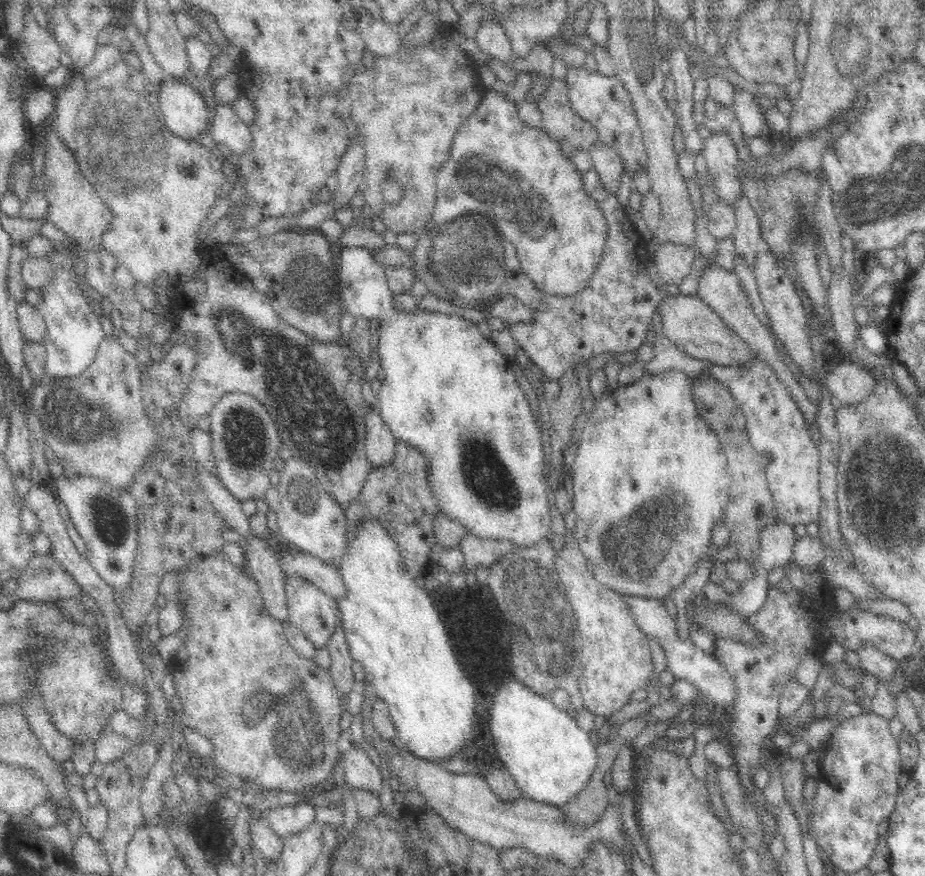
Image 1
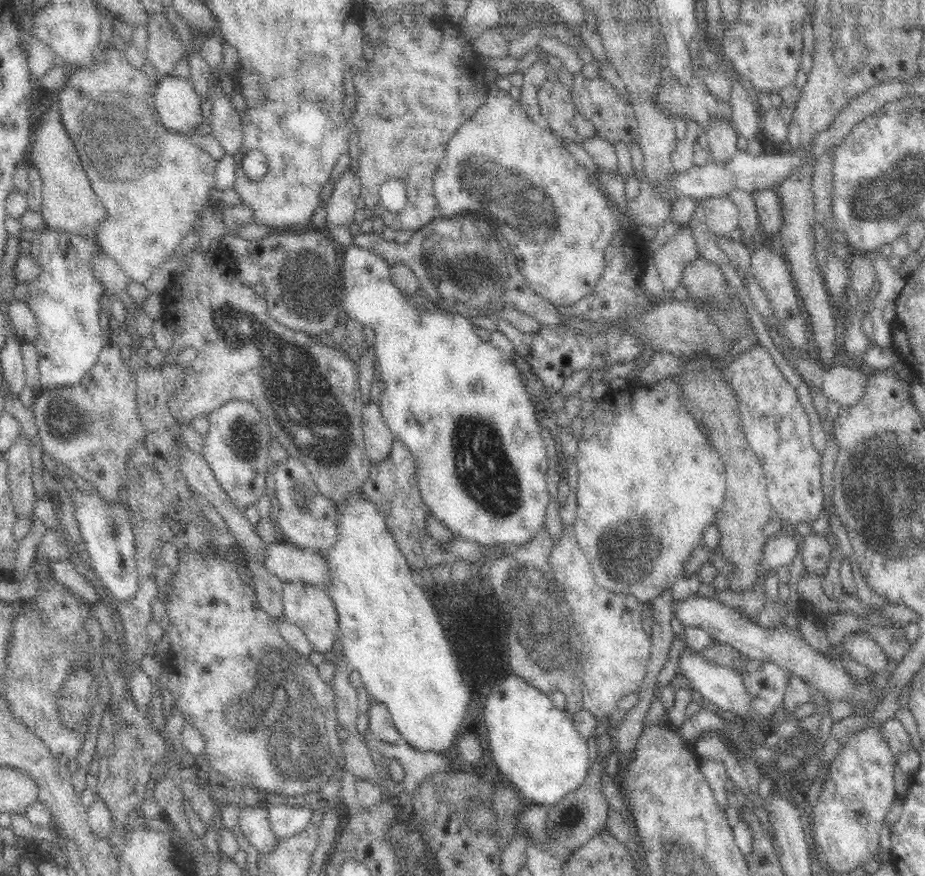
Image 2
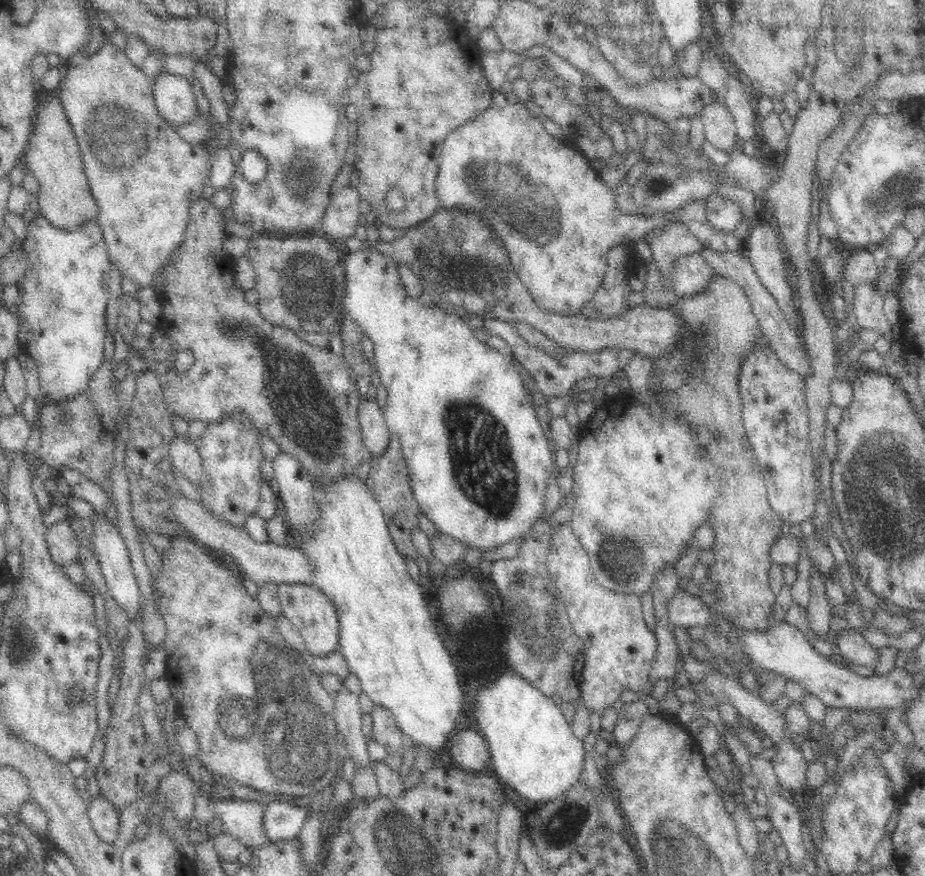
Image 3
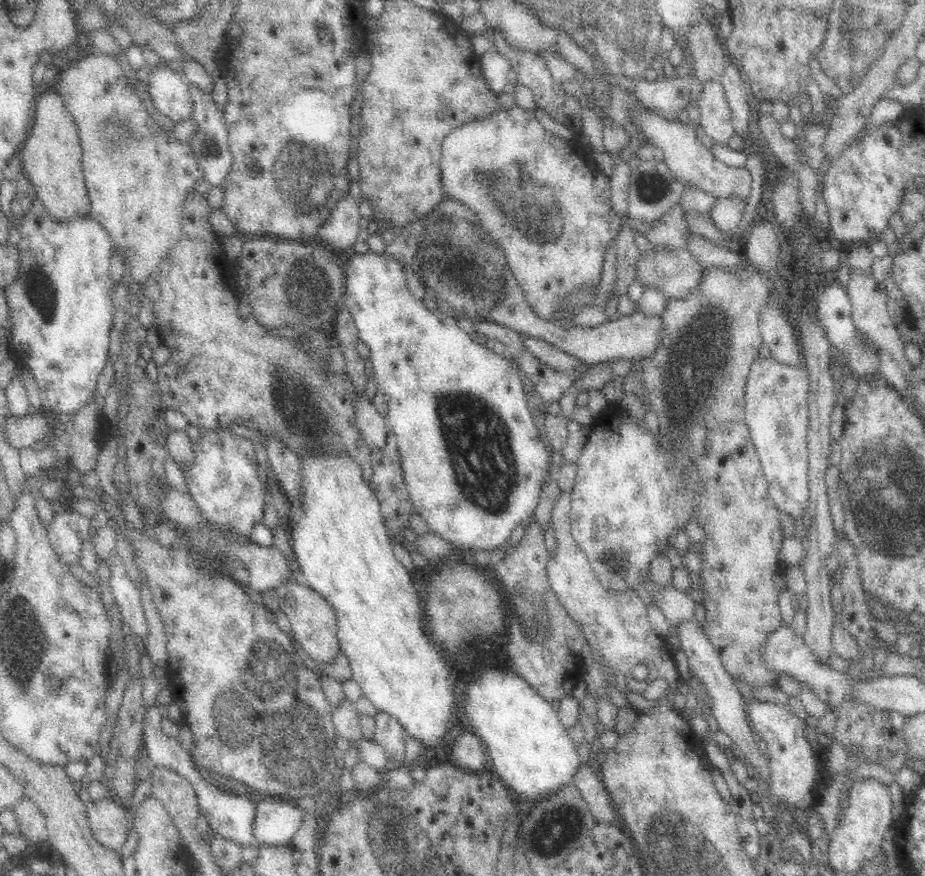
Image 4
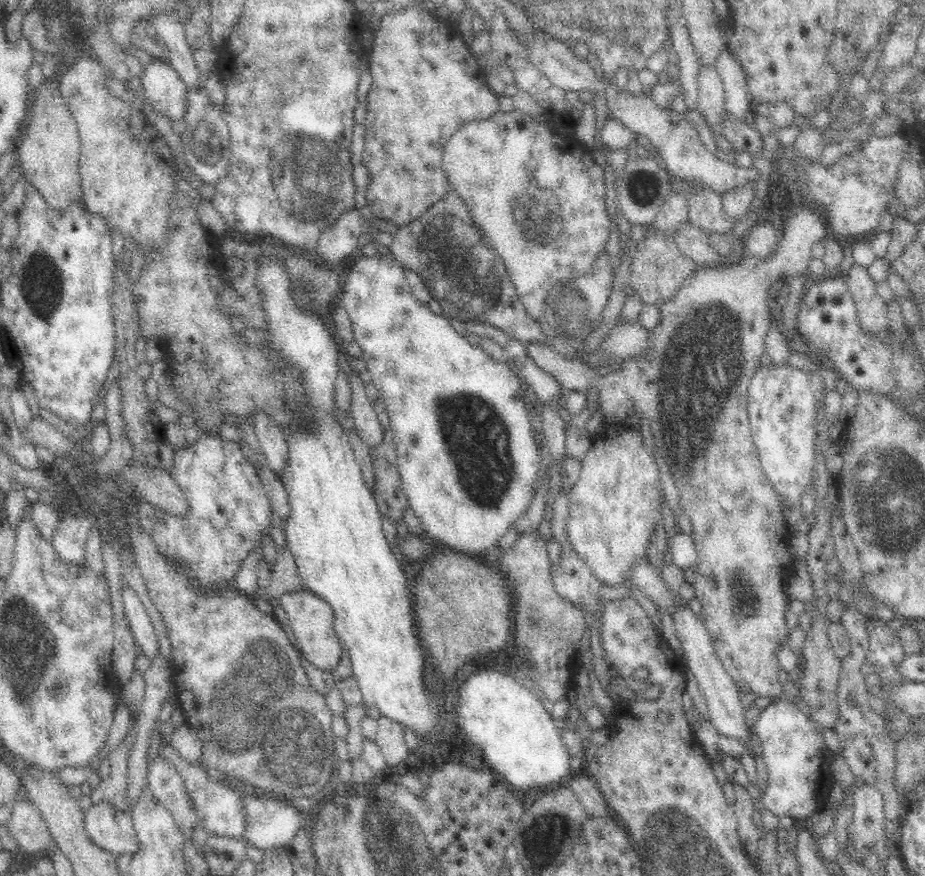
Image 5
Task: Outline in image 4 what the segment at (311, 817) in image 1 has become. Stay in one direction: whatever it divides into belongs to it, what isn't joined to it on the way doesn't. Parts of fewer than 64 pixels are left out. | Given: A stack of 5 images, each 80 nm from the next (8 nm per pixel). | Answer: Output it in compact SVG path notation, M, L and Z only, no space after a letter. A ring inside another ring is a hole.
M258 800L254 803L252 835L255 846L289 845L291 838L298 832L308 808L296 802L288 804L288 800L285 802Z

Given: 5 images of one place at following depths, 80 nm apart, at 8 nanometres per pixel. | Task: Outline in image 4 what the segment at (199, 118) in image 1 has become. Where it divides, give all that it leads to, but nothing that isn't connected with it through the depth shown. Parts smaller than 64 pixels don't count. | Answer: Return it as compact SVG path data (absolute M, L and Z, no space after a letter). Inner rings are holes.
M160 61L160 64L153 67L145 88L150 93L157 114L178 124L190 119L192 113L189 86L181 73Z

